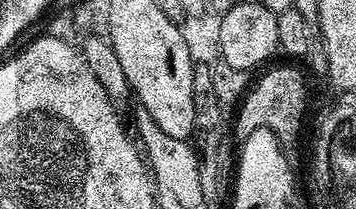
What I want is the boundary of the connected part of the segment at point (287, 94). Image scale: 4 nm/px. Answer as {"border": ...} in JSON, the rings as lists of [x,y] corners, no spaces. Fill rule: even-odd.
{"border":[[[278,65],[275,69],[267,68],[262,78],[251,84],[247,94],[242,98],[237,110],[238,118],[234,121],[234,129],[239,138],[245,139],[252,131],[267,129],[276,135],[282,144],[282,152],[294,155],[298,149],[298,136],[302,133],[302,116],[306,113],[306,81],[298,69],[290,65]]]}

